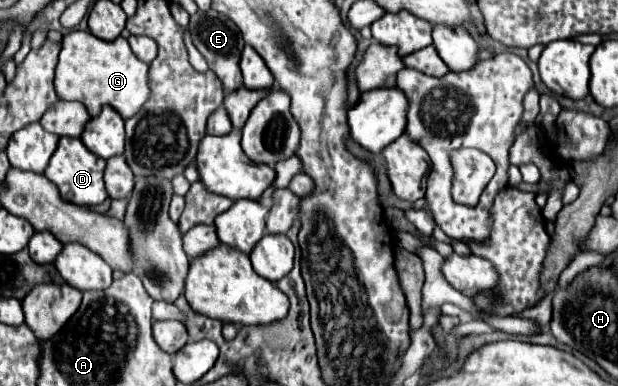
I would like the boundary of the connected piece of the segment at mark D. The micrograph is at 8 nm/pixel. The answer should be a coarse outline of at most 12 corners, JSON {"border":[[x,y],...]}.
{"border":[[61,138],[45,176],[65,202],[107,198],[105,160]]}

